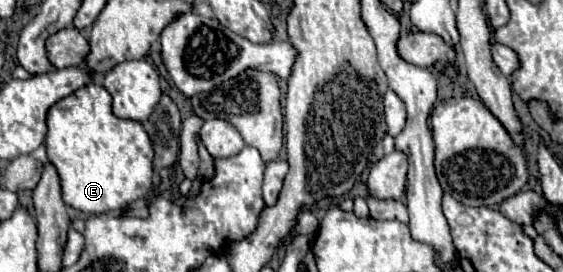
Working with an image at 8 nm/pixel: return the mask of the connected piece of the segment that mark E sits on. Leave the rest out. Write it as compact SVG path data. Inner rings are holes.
M87 84L49 108L47 114L47 158L61 178L63 202L87 214L105 214L123 210L131 202L145 198L153 188L153 146L141 122L125 120L113 114L111 96L103 86Z

